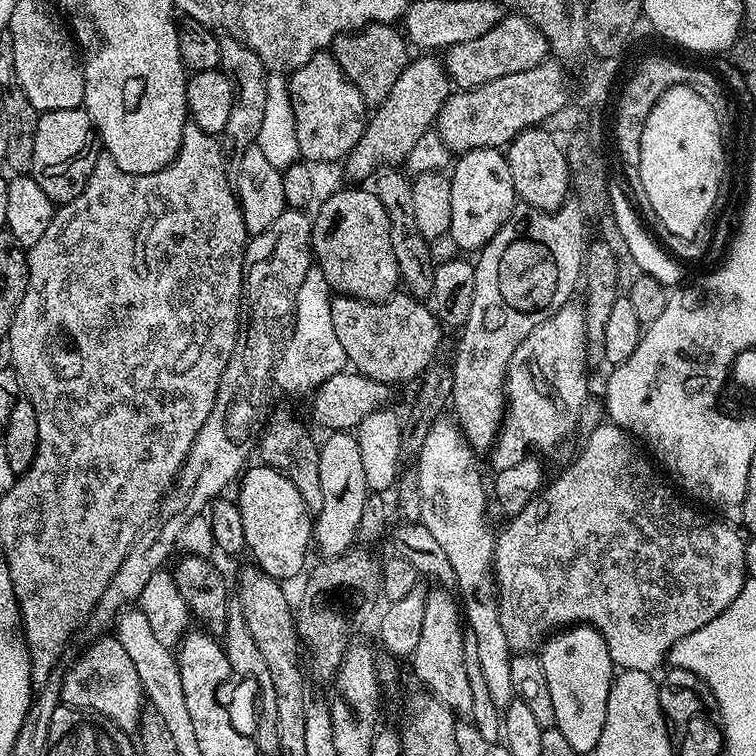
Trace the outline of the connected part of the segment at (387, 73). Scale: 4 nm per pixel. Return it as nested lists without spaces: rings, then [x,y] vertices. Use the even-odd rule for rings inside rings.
[[[367,24],[359,32],[344,32],[334,38],[330,51],[368,106],[384,101],[386,94],[390,94],[394,87],[394,82],[398,82],[402,70],[406,70],[410,59],[410,45],[403,31],[390,24]]]

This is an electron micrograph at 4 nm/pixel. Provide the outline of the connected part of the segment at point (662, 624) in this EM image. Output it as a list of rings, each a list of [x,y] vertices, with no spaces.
[[[601,422],[587,435],[588,441],[585,442],[584,449],[573,458],[572,465],[553,484],[551,481],[537,495],[536,499],[531,500],[517,516],[511,517],[505,523],[508,525],[501,532],[499,529],[498,535],[495,537],[494,575],[500,601],[502,630],[506,630],[509,649],[521,653],[535,649],[541,641],[553,635],[557,630],[563,630],[569,626],[591,626],[602,634],[602,638],[610,650],[613,665],[617,669],[626,672],[638,670],[652,674],[655,673],[654,670],[660,663],[663,665],[667,661],[669,650],[678,642],[682,642],[682,638],[686,638],[686,634],[694,634],[694,630],[698,630],[702,626],[706,626],[706,622],[718,618],[718,614],[726,611],[734,602],[734,598],[738,598],[738,594],[744,588],[748,571],[746,554],[744,553],[746,540],[745,537],[740,537],[741,529],[739,527],[736,529],[736,526],[720,518],[707,520],[702,513],[695,512],[691,508],[693,505],[687,499],[684,499],[685,501],[679,500],[660,481],[661,473],[659,471],[656,473],[652,469],[653,461],[645,455],[641,445],[617,424]]]

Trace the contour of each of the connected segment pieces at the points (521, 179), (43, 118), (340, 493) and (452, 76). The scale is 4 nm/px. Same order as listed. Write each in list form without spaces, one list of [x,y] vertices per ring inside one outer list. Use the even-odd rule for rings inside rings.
[[[537,126],[519,132],[506,149],[510,178],[514,178],[517,197],[527,207],[543,212],[557,212],[570,196],[570,177],[562,144],[555,140],[543,127]]]
[[[83,107],[50,110],[37,115],[34,158],[30,174],[36,179],[38,186],[42,186],[46,198],[50,198],[53,205],[68,204],[74,198],[78,198],[78,194],[82,194],[94,170],[94,162],[101,155],[102,148],[98,143],[96,128]]]
[[[351,431],[332,432],[320,444],[318,458],[318,475],[322,481],[322,510],[314,516],[314,548],[321,552],[321,557],[331,558],[342,555],[357,543],[358,522],[362,519],[362,510],[366,510],[366,502],[370,489],[366,482],[366,473],[362,471],[362,453],[358,451],[358,442]]]
[[[504,14],[498,23],[486,30],[486,34],[471,42],[462,42],[447,48],[443,53],[442,63],[448,72],[449,81],[457,89],[467,90],[494,82],[494,78],[506,78],[506,74],[530,70],[530,66],[543,64],[549,56],[546,38],[525,16]]]

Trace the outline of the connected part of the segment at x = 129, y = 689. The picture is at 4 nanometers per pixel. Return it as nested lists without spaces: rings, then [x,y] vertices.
[[[104,634],[93,640],[96,641],[69,666],[68,673],[63,673],[61,701],[69,708],[103,716],[123,732],[135,733],[146,697],[134,661],[126,654],[125,647],[116,640],[115,635]]]

